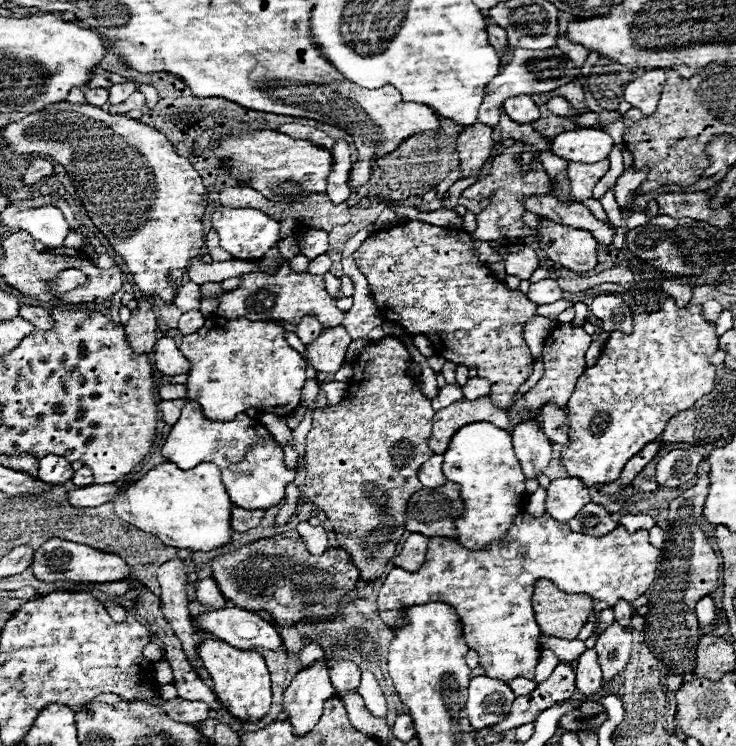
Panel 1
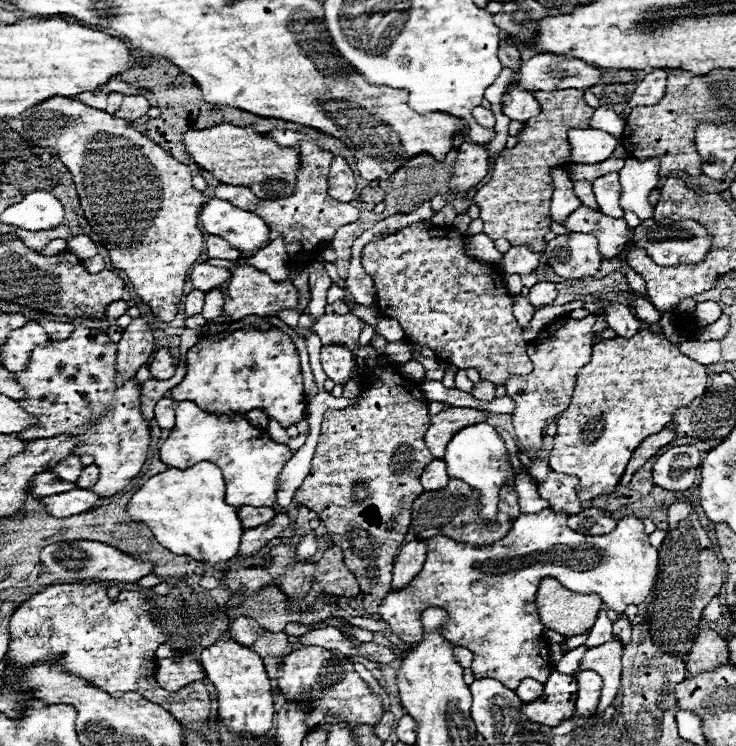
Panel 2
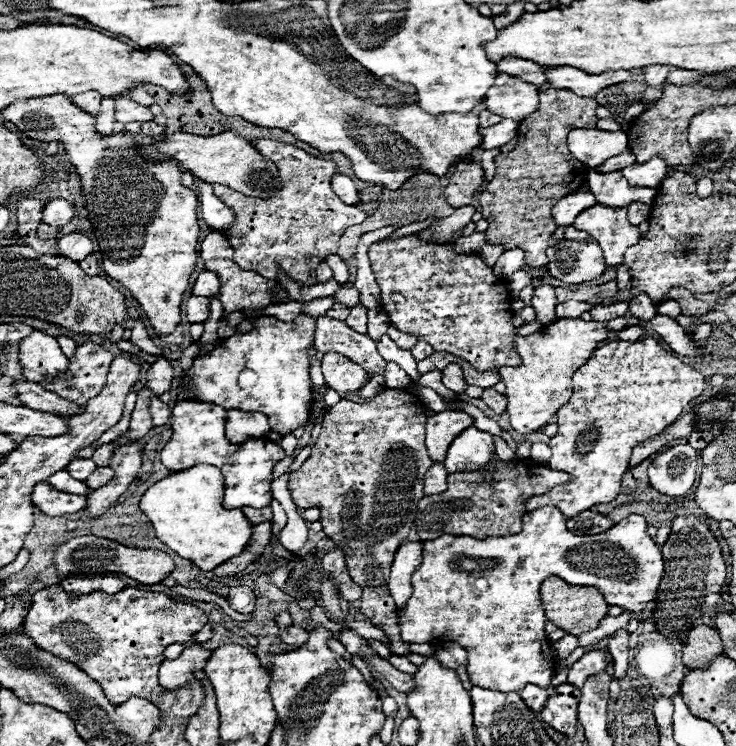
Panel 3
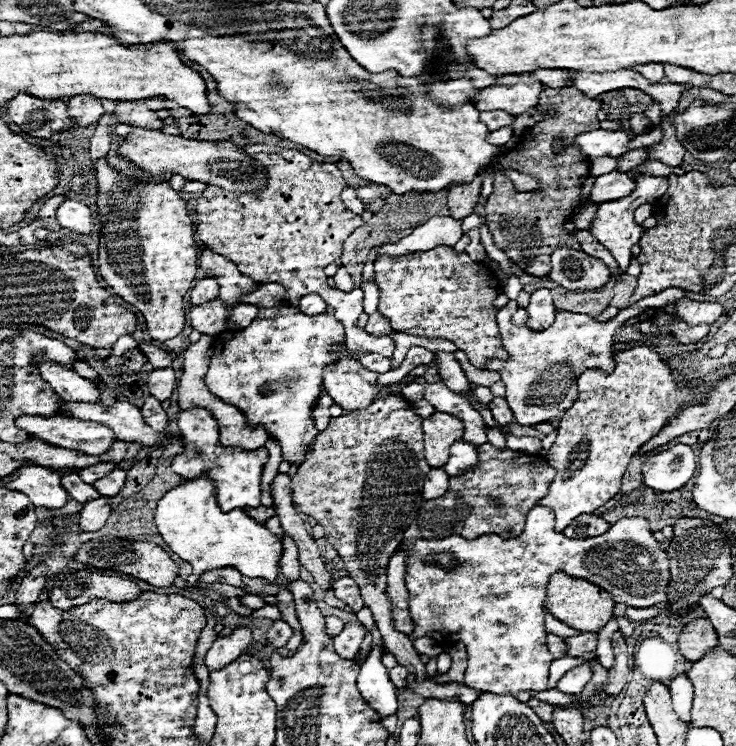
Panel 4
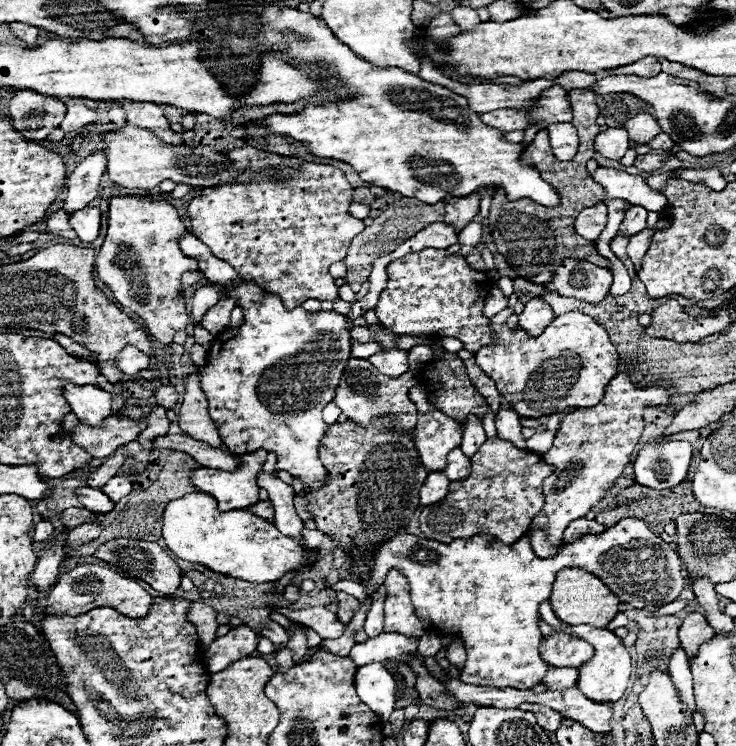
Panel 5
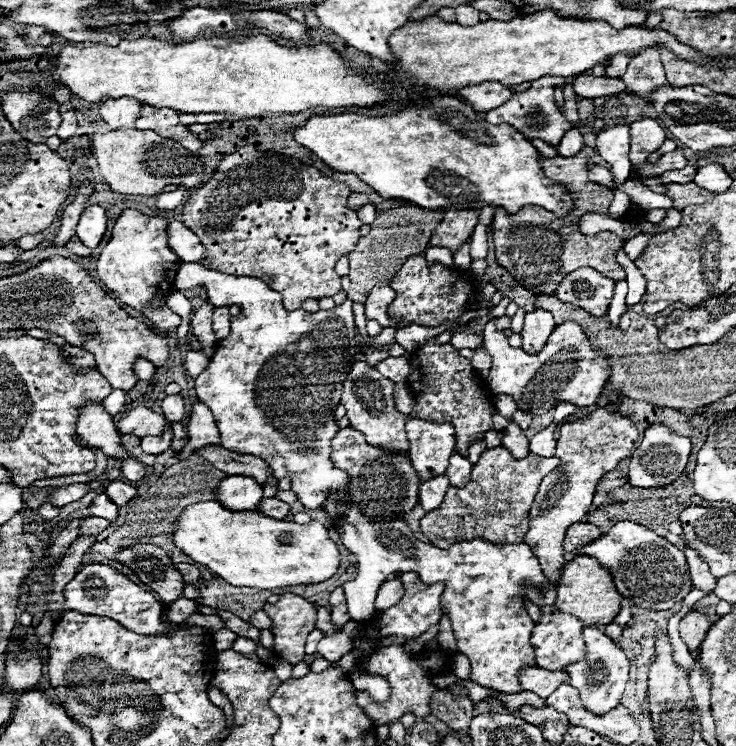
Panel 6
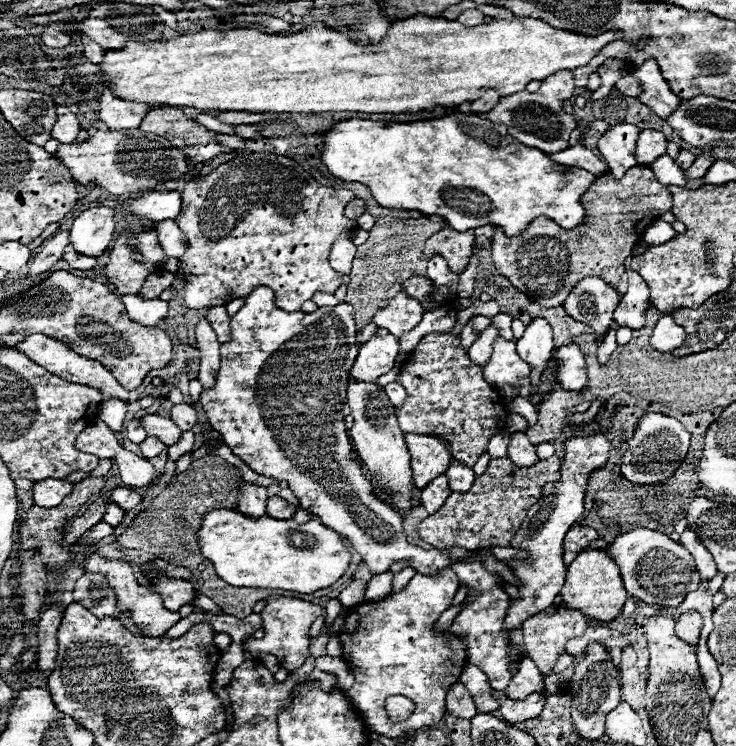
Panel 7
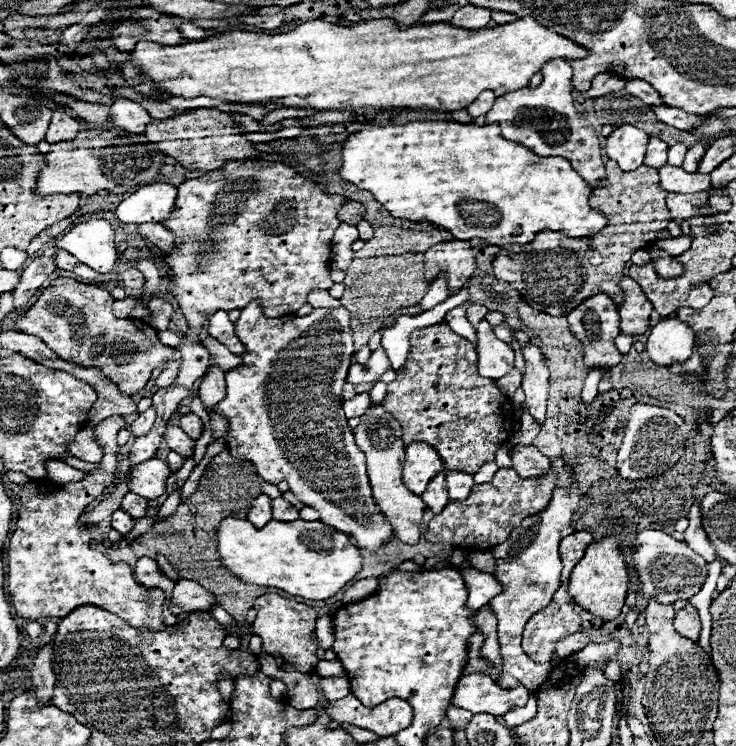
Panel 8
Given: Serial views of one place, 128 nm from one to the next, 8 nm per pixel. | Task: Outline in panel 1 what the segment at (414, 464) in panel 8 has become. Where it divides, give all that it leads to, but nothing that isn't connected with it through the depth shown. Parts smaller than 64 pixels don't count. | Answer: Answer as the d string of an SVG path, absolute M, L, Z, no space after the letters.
M478 398L474 402L470 400L460 400L454 402L434 414L434 428L432 436L428 440L430 448L434 454L444 454L446 446L450 444L450 438L454 436L454 430L460 430L466 424L472 422L490 422L498 428L508 428L510 418L506 410L498 410L490 404L490 398Z

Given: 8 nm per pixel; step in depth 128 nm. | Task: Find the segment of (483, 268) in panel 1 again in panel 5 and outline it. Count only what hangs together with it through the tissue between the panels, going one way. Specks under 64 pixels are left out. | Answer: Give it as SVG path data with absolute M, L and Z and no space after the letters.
M426 248L408 254L386 266L388 284L376 304L380 324L394 334L410 336L452 336L462 340L464 350L476 354L482 346L496 342L490 322L484 316L484 302L494 288L494 280L486 272L474 270L460 254Z

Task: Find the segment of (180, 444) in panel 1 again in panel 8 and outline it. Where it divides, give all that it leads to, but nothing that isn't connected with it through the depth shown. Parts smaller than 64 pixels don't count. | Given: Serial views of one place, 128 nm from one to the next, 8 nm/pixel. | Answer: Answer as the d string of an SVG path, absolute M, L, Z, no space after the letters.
M260 494L254 500L254 506L248 510L248 520L256 528L262 528L268 520L272 520L272 506L270 506L270 498L266 494Z

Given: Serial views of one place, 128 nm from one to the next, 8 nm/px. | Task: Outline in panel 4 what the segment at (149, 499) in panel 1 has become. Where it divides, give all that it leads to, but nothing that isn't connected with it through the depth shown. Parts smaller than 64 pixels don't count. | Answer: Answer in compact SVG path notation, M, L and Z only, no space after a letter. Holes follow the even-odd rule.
M30 464L30 466L24 466L20 470L20 474L14 474L14 480L10 482L10 488L12 490L20 490L22 494L26 494L32 500L34 506L40 506L40 508L62 508L68 502L68 494L60 486L60 477L64 470L71 469L70 467L66 467L64 469L52 470L44 466ZM208 474L198 476L196 480L186 480L174 488L170 488L156 506L154 514L156 526L164 542L178 554L182 560L194 566L194 574L200 576L206 570L216 568L238 568L244 576L250 578L268 578L274 580L278 576L279 561L282 555L282 535L274 535L264 526L254 522L242 510L222 512L216 500L216 486ZM254 548L258 560L258 574L254 562Z

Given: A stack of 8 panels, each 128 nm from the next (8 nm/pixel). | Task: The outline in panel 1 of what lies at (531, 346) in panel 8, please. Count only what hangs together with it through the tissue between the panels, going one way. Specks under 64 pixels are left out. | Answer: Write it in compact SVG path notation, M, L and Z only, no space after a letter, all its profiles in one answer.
M548 278L548 280L538 280L534 284L530 284L528 290L528 298L536 304L552 304L556 300L562 298L562 290L558 288L556 280Z

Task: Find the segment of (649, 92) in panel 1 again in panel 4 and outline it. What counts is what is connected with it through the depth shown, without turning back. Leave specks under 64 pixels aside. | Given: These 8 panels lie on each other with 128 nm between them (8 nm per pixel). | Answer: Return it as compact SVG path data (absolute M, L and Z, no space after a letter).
M642 64L633 66L631 70L640 72L644 78L648 78L650 82L660 82L664 78L664 66L662 64Z

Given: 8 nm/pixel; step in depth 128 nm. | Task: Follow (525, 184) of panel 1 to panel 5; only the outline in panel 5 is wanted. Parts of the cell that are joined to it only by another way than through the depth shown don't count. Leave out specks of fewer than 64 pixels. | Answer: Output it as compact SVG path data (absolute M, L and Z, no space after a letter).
M570 90L566 94L566 98L568 98L572 114L574 114L572 126L578 130L578 136L580 136L578 154L570 162L554 160L556 156L552 154L552 150L548 146L548 130L544 128L536 134L532 144L528 144L524 148L524 154L520 158L520 162L534 166L542 174L542 178L546 178L546 182L556 188L556 192L560 196L560 204L554 208L546 208L546 206L540 206L534 200L526 200L526 198L510 202L502 188L496 188L492 204L490 204L488 222L490 222L490 232L494 238L496 250L506 258L506 262L510 262L510 266L516 270L518 276L528 278L534 284L550 282L554 276L554 268L558 268L558 264L564 258L588 260L596 266L610 268L610 262L596 252L594 242L584 240L582 236L578 236L574 232L574 220L576 220L578 212L602 202L604 194L606 194L604 188L598 186L592 180L592 176L586 172L586 162L590 158L594 158L594 148L592 148L594 134L600 132L600 126L596 124L596 118L598 118L596 94L590 90Z

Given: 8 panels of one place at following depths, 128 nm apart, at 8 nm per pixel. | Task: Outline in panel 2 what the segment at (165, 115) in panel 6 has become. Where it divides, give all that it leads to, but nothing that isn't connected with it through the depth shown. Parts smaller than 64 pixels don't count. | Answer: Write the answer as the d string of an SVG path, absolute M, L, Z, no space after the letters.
M140 94L124 96L124 102L122 102L120 110L114 114L114 118L124 118L124 120L134 122L134 120L142 118L148 112L148 108L150 108L150 104L144 96L140 96Z

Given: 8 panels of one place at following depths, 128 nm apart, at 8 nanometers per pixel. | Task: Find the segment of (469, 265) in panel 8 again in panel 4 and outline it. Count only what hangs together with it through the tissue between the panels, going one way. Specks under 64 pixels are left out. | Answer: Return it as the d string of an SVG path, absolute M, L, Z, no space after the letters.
M480 174L468 184L450 186L450 190L448 190L450 216L466 218L468 214L472 214L478 198L480 198L480 188L482 188L482 176Z

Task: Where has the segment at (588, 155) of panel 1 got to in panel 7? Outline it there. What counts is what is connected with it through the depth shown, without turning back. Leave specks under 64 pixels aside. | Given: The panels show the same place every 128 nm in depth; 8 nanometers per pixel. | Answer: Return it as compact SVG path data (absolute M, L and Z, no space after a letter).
M618 124L618 126L612 126L610 130L606 130L598 140L598 150L604 156L604 160L608 162L610 174L616 180L622 178L626 174L626 170L630 170L632 166L638 164L634 158L638 132L640 132L640 128L636 128L634 124Z

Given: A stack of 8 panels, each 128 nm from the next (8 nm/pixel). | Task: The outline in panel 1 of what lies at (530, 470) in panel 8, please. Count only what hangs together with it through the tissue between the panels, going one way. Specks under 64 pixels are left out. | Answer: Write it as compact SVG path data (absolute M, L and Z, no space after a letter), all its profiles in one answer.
M468 378L466 384L462 386L462 392L464 392L466 400L476 400L476 398L488 396L490 394L490 382L486 378Z

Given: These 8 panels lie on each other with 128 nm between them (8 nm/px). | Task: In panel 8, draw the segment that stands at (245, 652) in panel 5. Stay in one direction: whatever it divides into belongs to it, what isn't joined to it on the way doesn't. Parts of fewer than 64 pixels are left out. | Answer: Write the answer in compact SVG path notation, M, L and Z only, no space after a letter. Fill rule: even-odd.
M264 594L254 602L256 620L252 622L252 634L258 634L262 638L262 652L272 654L282 670L298 670L298 672L312 672L318 664L316 646L312 644L312 632L316 624L316 610L300 604L296 600L286 600L278 594ZM278 654L282 658L278 658Z

